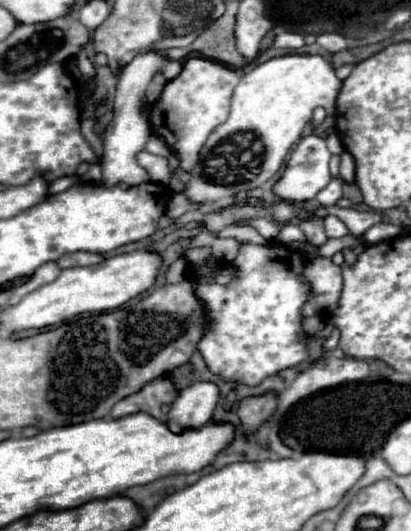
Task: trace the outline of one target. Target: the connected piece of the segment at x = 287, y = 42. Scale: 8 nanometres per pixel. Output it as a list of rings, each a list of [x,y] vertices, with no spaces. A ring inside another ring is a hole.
[[[284,32],[284,34],[278,34],[274,38],[274,46],[276,48],[302,48],[304,38],[298,32]]]

